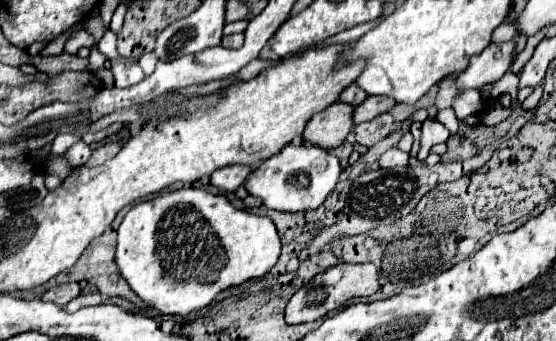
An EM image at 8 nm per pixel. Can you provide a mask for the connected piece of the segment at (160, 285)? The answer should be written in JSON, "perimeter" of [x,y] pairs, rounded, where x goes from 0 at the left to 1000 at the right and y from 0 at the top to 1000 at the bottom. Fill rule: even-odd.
{"perimeter":[[[349,548],[288,566],[270,589],[241,601],[212,666],[209,771],[219,812],[255,883],[273,894],[281,912],[306,924],[342,924],[360,912],[378,894],[396,853],[482,801],[496,777],[500,754],[504,695],[486,636],[424,613],[403,572],[385,572]]]}

